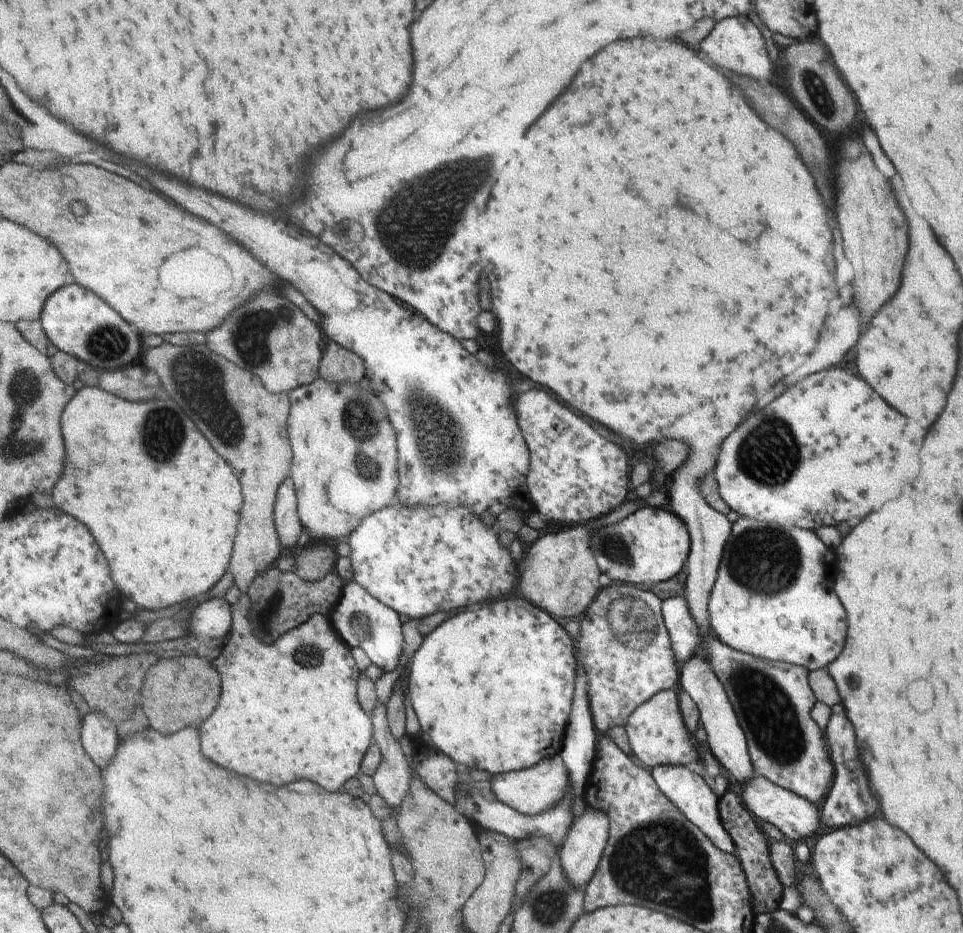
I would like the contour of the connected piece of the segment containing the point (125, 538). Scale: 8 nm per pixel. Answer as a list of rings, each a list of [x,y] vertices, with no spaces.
[[[83,386],[76,392],[72,402],[64,410],[61,422],[69,464],[66,463],[65,476],[61,477],[52,492],[55,508],[61,508],[66,515],[69,514],[80,520],[93,533],[101,550],[109,559],[116,587],[125,594],[125,597],[133,600],[138,609],[154,611],[181,604],[185,600],[193,600],[201,594],[207,594],[223,578],[223,574],[231,568],[240,518],[244,510],[244,494],[242,484],[236,473],[233,472],[231,465],[213,450],[209,440],[201,434],[197,424],[183,412],[181,405],[175,404],[175,401],[166,395],[150,401],[135,402],[122,399],[99,387]]]

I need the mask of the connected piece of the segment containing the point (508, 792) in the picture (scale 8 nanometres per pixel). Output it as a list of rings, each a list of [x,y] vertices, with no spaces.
[[[560,755],[542,760],[533,768],[491,776],[491,789],[498,801],[529,816],[552,811],[572,789],[570,772]]]

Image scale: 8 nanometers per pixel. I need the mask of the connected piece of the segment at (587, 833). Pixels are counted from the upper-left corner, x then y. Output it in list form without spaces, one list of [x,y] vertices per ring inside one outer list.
[[[588,806],[585,814],[572,825],[566,836],[563,846],[559,850],[561,866],[564,868],[569,884],[575,888],[584,889],[596,875],[600,867],[604,850],[608,846],[610,837],[610,820],[604,811],[596,811]]]

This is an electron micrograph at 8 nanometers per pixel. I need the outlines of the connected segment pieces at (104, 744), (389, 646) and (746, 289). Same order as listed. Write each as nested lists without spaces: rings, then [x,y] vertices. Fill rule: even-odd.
[[[94,711],[89,712],[83,718],[83,722],[84,747],[88,755],[92,757],[93,762],[101,770],[105,770],[108,766],[111,766],[120,747],[117,724],[102,713],[95,713]]]
[[[352,580],[345,583],[342,598],[329,618],[345,644],[351,649],[355,647],[363,649],[383,672],[393,672],[399,666],[405,650],[405,638],[401,628],[404,619],[394,608],[376,599],[358,582]]]
[[[635,38],[635,40],[619,40],[609,44],[609,48],[605,48],[603,52],[599,52],[597,56],[593,56],[593,60],[589,60],[589,64],[585,64],[585,68],[581,68],[581,76],[577,76],[577,80],[573,80],[573,88],[569,88],[569,92],[565,92],[565,96],[561,96],[561,100],[557,100],[553,104],[553,108],[549,108],[549,112],[545,112],[545,116],[541,116],[541,120],[537,120],[537,124],[533,124],[533,128],[529,128],[529,136],[525,136],[525,140],[521,142],[519,148],[513,150],[513,160],[497,160],[497,168],[493,172],[497,172],[497,176],[493,176],[493,180],[497,180],[497,188],[493,188],[493,200],[489,200],[489,212],[485,214],[489,224],[487,230],[491,230],[491,234],[487,236],[487,248],[481,250],[481,256],[485,260],[485,272],[491,280],[493,286],[493,306],[495,306],[495,316],[499,322],[499,330],[501,330],[501,348],[503,354],[509,358],[509,362],[521,370],[525,376],[529,376],[531,380],[535,380],[537,384],[549,388],[551,392],[555,392],[557,396],[561,396],[561,400],[565,400],[569,406],[581,410],[583,414],[591,416],[593,420],[601,422],[603,426],[607,426],[609,430],[641,444],[641,442],[653,442],[653,440],[661,440],[661,438],[673,438],[688,444],[690,453],[686,464],[679,467],[672,477],[671,506],[683,520],[685,524],[689,524],[689,532],[693,536],[693,552],[689,555],[689,564],[685,566],[685,572],[689,572],[687,576],[687,586],[685,590],[685,600],[689,610],[692,612],[693,618],[700,626],[700,631],[705,635],[713,634],[710,630],[710,616],[708,615],[708,604],[710,593],[714,583],[717,580],[718,568],[722,562],[724,548],[731,538],[732,524],[727,521],[727,518],[714,508],[711,508],[703,498],[700,486],[704,476],[713,471],[715,460],[713,459],[713,448],[719,448],[723,440],[731,432],[737,428],[737,422],[741,422],[755,406],[755,402],[781,378],[785,378],[787,374],[791,374],[797,366],[801,366],[805,362],[805,358],[809,356],[811,348],[817,342],[817,336],[821,332],[823,326],[823,318],[827,316],[828,303],[837,298],[837,288],[835,288],[835,280],[833,280],[833,238],[829,232],[829,226],[825,224],[828,220],[823,214],[825,212],[824,204],[822,203],[820,194],[817,194],[815,185],[813,184],[812,175],[809,174],[804,164],[800,161],[800,157],[792,144],[775,129],[769,128],[763,124],[757,114],[747,106],[746,98],[740,91],[737,85],[733,85],[729,79],[722,77],[720,73],[713,68],[712,65],[707,66],[691,48],[673,42],[673,40],[657,40],[657,42],[649,42],[643,38]]]

